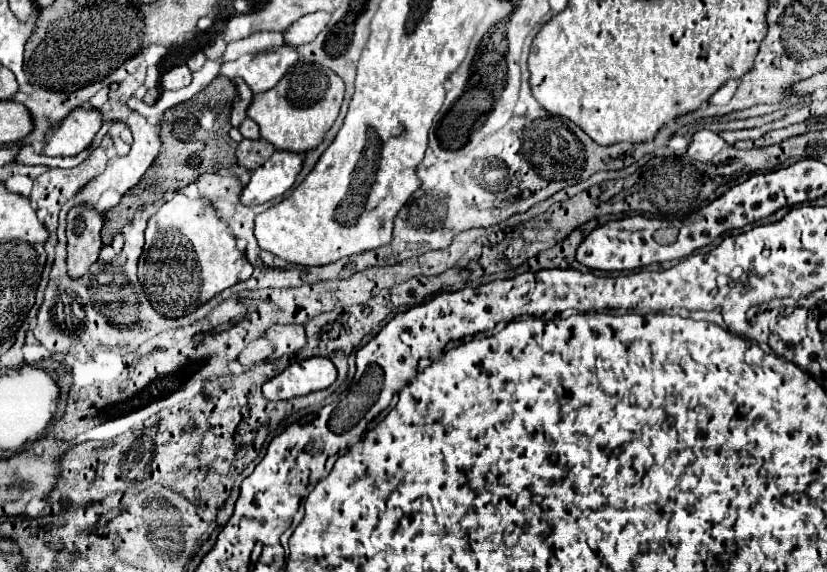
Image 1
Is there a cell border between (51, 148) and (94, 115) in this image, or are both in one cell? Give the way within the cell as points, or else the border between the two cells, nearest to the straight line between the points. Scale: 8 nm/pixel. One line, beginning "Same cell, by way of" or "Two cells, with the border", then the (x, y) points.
Same cell, by way of (72, 131)

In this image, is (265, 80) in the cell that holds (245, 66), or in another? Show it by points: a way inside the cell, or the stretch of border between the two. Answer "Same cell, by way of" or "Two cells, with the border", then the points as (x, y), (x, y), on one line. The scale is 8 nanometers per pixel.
Same cell, by way of (253, 76)

